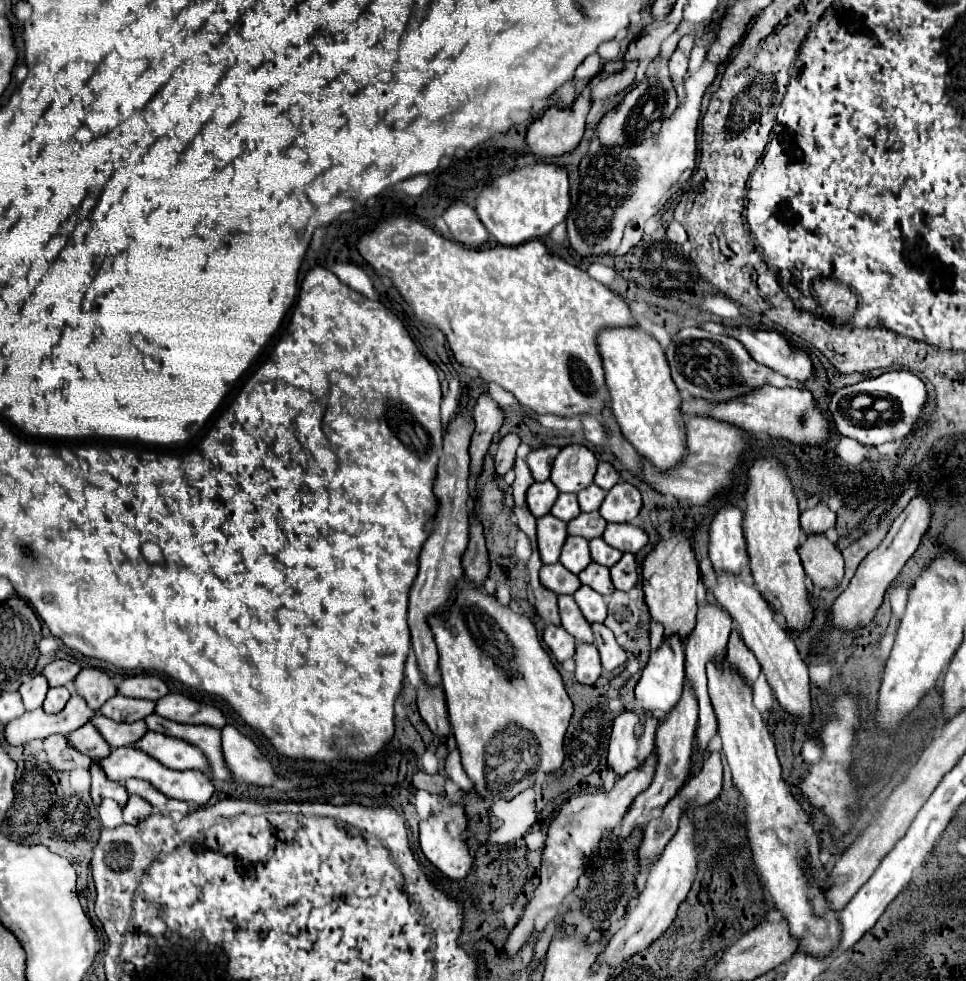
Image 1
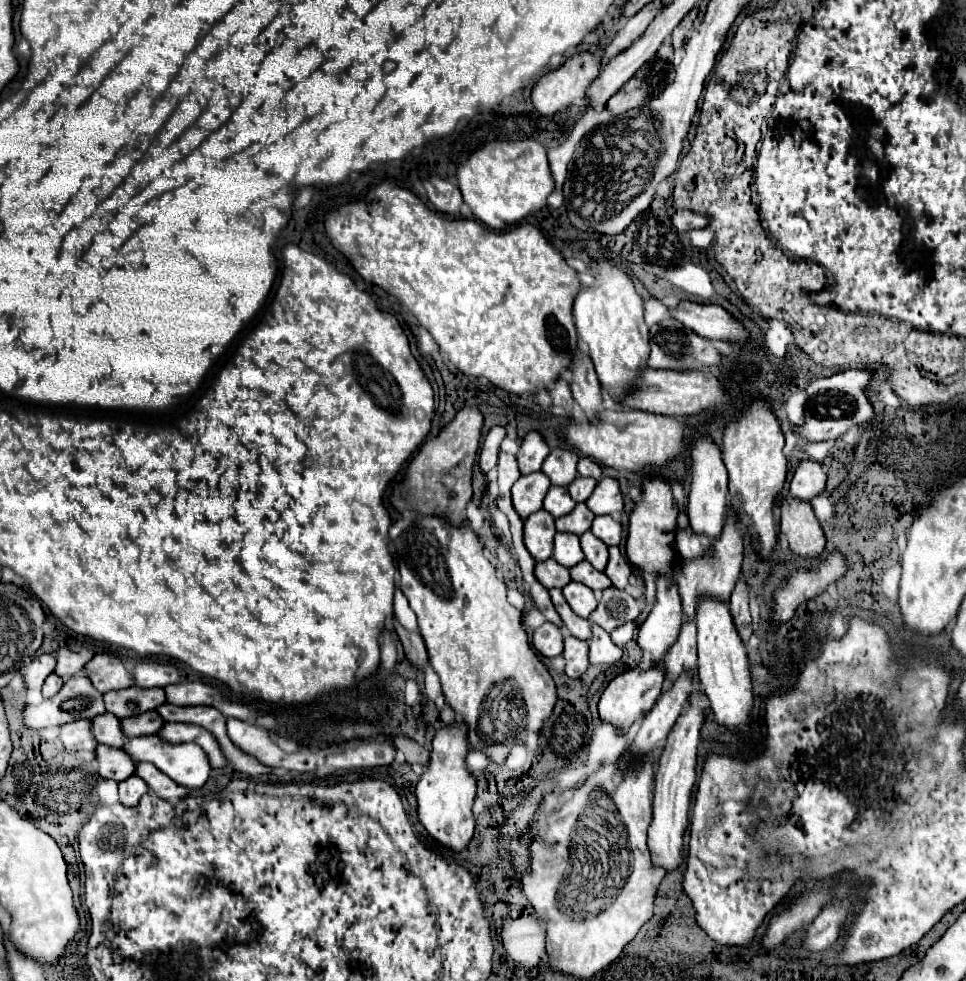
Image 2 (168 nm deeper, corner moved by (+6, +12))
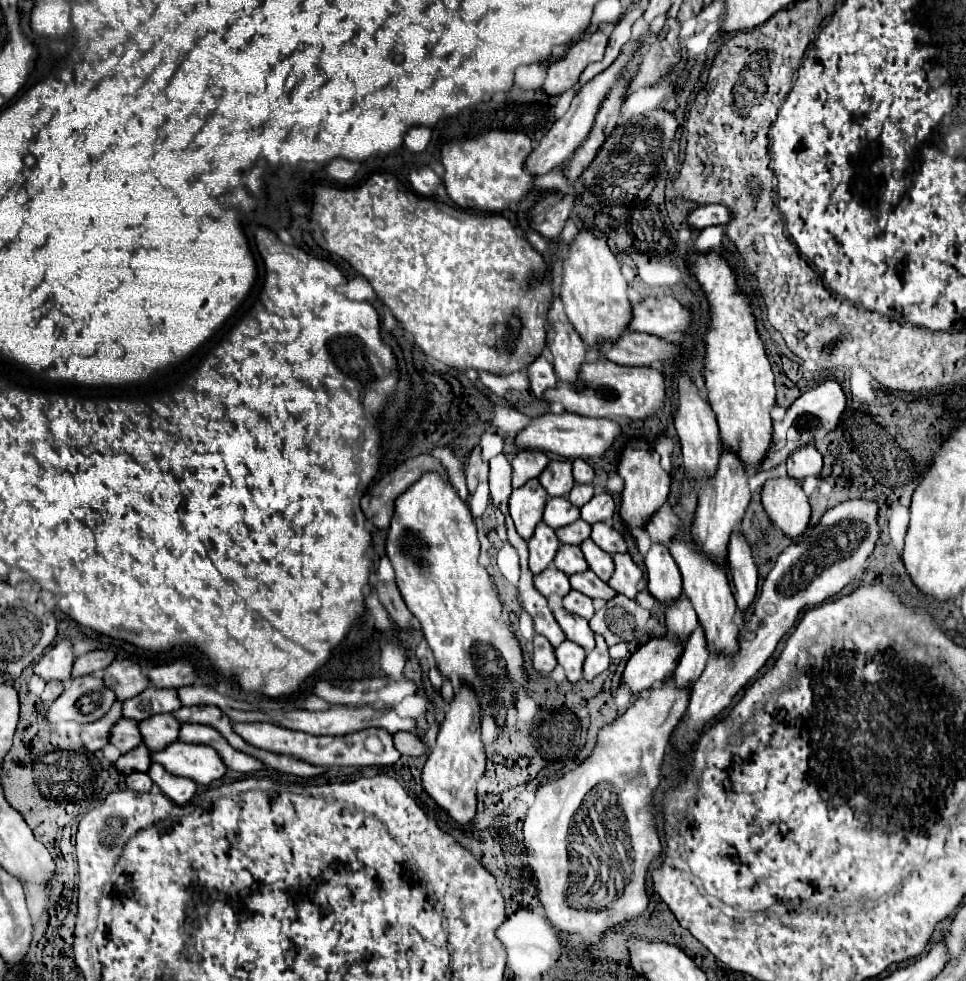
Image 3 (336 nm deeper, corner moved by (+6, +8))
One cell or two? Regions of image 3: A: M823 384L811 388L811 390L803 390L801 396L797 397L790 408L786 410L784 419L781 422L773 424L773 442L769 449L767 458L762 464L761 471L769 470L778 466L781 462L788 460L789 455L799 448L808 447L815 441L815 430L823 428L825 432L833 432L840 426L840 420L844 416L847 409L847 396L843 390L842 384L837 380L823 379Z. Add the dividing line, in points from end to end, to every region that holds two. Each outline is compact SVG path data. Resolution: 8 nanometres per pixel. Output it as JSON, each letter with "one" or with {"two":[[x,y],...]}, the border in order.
{"A":"one"}

